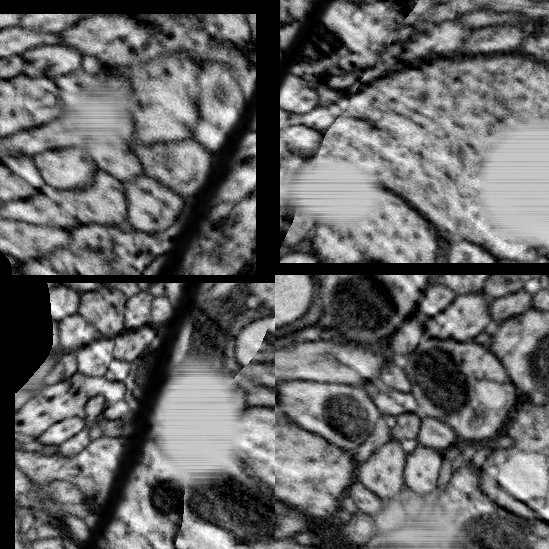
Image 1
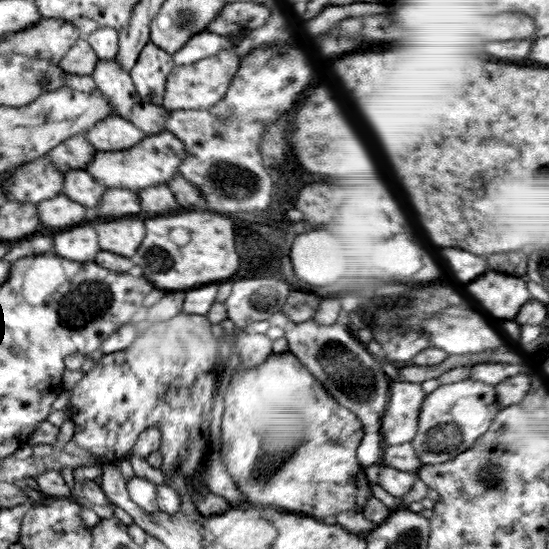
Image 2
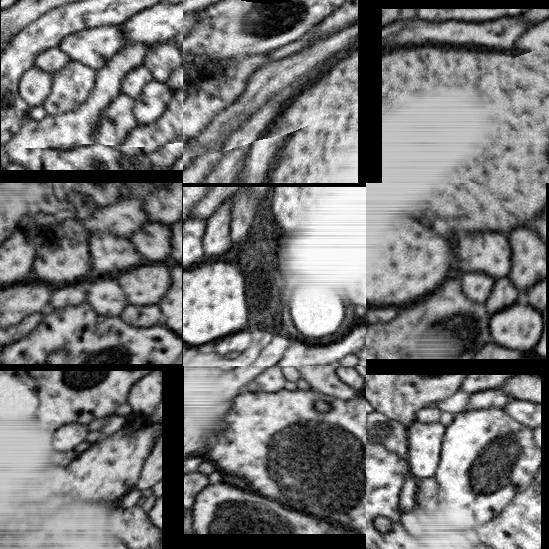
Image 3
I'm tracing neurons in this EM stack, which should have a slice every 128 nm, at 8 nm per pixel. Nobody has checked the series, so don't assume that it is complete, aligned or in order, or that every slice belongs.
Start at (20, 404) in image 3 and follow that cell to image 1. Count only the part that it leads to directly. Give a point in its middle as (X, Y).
(53, 404)

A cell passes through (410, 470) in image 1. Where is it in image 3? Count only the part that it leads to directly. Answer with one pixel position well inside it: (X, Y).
(487, 456)

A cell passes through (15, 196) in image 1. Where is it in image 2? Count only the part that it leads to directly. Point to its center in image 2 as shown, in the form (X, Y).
(10, 81)

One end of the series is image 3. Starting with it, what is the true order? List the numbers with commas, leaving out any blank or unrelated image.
3, 2, 1

